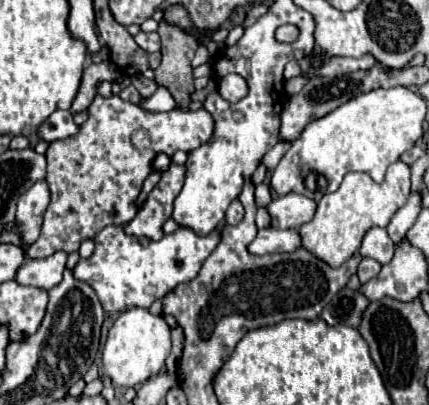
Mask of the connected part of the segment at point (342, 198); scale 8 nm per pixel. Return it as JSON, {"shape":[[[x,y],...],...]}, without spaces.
{"shape":[[[397,160],[389,166],[389,174],[381,184],[375,184],[365,172],[349,172],[339,190],[319,200],[315,216],[301,226],[303,246],[319,260],[337,268],[347,262],[361,246],[365,232],[373,226],[387,226],[391,216],[407,202],[411,194],[411,170],[405,162]]]}

